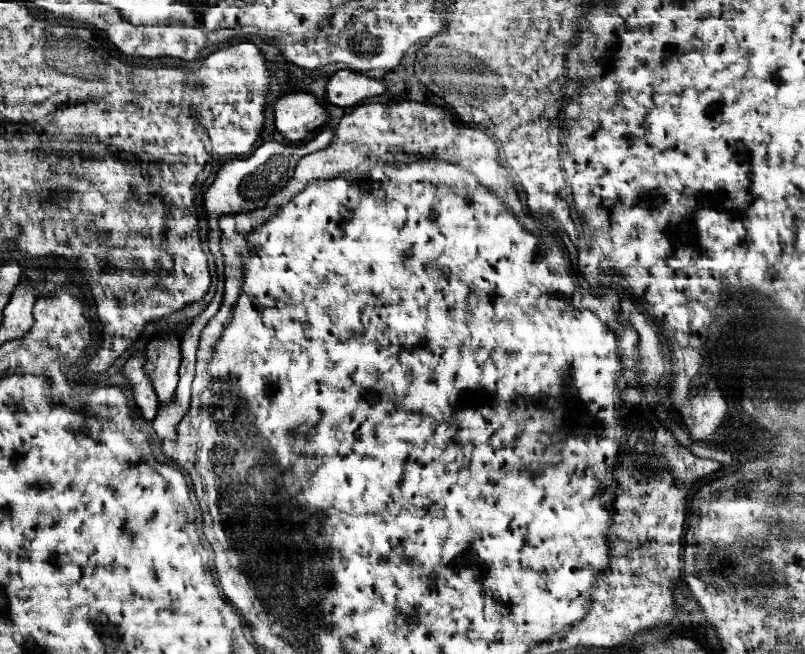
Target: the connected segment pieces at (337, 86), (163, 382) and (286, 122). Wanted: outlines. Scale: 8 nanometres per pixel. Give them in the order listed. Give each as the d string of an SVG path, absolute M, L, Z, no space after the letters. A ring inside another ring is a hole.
M354 70L336 72L326 86L328 102L334 106L340 106L340 108L358 106L360 102L380 96L384 92L386 92L386 86L380 80L374 80L374 78L354 72Z
M174 336L156 338L146 346L146 366L148 378L154 386L160 404L168 404L174 400L176 380L178 380L178 366L180 366L180 346Z
M298 92L278 98L276 130L290 142L300 142L310 132L322 128L328 122L328 110L310 92Z

